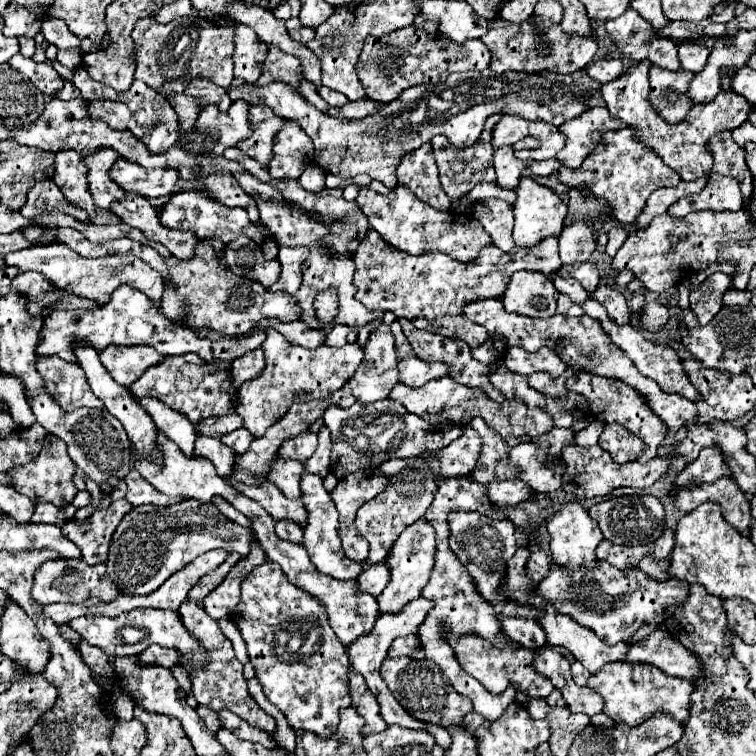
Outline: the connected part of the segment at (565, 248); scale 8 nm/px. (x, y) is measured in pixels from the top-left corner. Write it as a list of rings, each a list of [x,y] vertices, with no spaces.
[[[572,223],[564,229],[560,237],[560,259],[564,265],[572,265],[576,261],[588,261],[596,247],[594,231],[584,223]]]

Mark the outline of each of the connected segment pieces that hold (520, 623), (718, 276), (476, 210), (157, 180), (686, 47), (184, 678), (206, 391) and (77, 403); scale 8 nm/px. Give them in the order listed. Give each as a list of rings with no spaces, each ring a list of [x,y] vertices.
[[[502,615],[498,617],[502,623],[502,631],[508,637],[514,637],[522,647],[540,649],[546,645],[546,633],[534,619],[504,619]]]
[[[714,273],[712,275],[712,287],[714,287],[714,293],[718,297],[722,297],[732,287],[732,277],[728,277],[726,273]]]
[[[484,199],[472,205],[472,217],[482,223],[486,233],[492,237],[492,243],[502,251],[512,251],[512,207],[502,199]]]
[[[124,157],[116,161],[110,169],[112,181],[116,181],[124,191],[140,193],[148,199],[160,199],[174,193],[174,185],[180,175],[176,169],[144,169]]]
[[[680,43],[678,45],[680,65],[686,71],[700,73],[700,69],[704,69],[704,65],[706,65],[708,55],[710,55],[710,51],[706,47],[700,47],[700,45],[690,45],[690,43]]]
[[[174,665],[172,669],[172,675],[174,675],[174,679],[180,683],[180,687],[186,691],[186,695],[192,695],[192,675],[182,667],[182,665]]]
[[[166,357],[160,365],[152,365],[152,369],[146,369],[146,373],[134,381],[128,389],[134,397],[156,397],[164,401],[168,407],[184,413],[194,423],[218,417],[230,413],[236,405],[232,405],[232,397],[224,393],[224,385],[228,385],[228,371],[218,369],[216,373],[210,373],[210,363],[198,361],[198,363],[184,363],[182,357]]]
[[[38,357],[36,369],[42,375],[48,395],[52,395],[66,413],[78,407],[102,407],[102,401],[92,393],[78,363],[70,363],[60,357]]]

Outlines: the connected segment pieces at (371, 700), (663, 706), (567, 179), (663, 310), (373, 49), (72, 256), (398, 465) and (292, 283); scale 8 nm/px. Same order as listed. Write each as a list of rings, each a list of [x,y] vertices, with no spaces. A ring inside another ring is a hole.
[[[350,671],[348,673],[348,691],[352,697],[352,707],[358,711],[358,715],[364,717],[364,727],[362,727],[362,735],[372,735],[372,733],[382,733],[386,729],[384,719],[380,717],[380,707],[376,697],[372,695],[372,691],[368,689],[364,677],[360,677],[360,673]]]
[[[578,661],[572,663],[572,677],[576,685],[586,685],[604,699],[604,713],[612,721],[622,721],[630,727],[642,725],[648,717],[656,713],[668,713],[674,721],[684,723],[690,713],[690,695],[694,693],[694,685],[670,677],[664,671],[656,669],[654,665],[648,663],[610,663],[604,665],[598,673],[586,671]]]
[[[632,127],[604,133],[602,141],[584,159],[582,165],[578,169],[562,167],[558,171],[558,179],[568,187],[586,185],[598,199],[610,205],[614,219],[622,225],[632,223],[640,215],[654,189],[664,185],[676,187],[680,183],[680,175],[676,175],[674,169],[668,169],[668,165],[664,165],[664,161],[656,157],[656,151],[646,149],[646,145],[636,137],[636,131]]]
[[[650,301],[650,303],[646,303],[646,307],[642,311],[642,327],[648,331],[660,331],[666,325],[668,317],[670,317],[668,307],[664,307],[656,301]]]
[[[404,27],[384,37],[366,37],[356,65],[356,73],[370,99],[388,103],[408,87],[420,83],[428,83],[428,85],[440,83],[450,73],[486,71],[488,61],[490,61],[490,51],[484,47],[480,39],[470,39],[462,45],[456,45],[450,39],[442,39],[442,41],[432,39],[424,33],[418,33],[414,27]]]
[[[58,241],[48,245],[32,245],[16,253],[8,253],[4,257],[4,263],[16,265],[20,271],[30,271],[30,269],[40,271],[54,287],[64,289],[78,297],[94,299],[98,305],[106,305],[110,301],[112,291],[122,283],[136,287],[146,297],[150,297],[156,305],[160,305],[160,297],[164,293],[164,283],[160,273],[156,273],[156,269],[152,269],[150,265],[146,265],[144,261],[132,255],[104,255],[98,259],[86,259],[86,257],[80,257],[76,251],[68,249],[68,245],[60,245]]]
[[[389,459],[379,466],[379,470],[383,475],[390,477],[400,472],[402,467],[406,467],[406,465],[408,465],[408,461],[410,461],[410,459]]]
[[[280,247],[278,261],[282,265],[282,273],[278,281],[270,287],[270,291],[288,291],[296,293],[302,283],[302,263],[306,261],[308,251],[296,247]]]

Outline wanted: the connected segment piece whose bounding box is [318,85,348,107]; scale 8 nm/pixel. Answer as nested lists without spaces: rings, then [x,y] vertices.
[[[318,87],[318,93],[320,93],[320,97],[328,103],[328,105],[332,105],[332,107],[342,107],[346,101],[348,101],[348,97],[344,97],[342,93],[336,93],[336,91],[332,91],[332,89],[328,89],[328,87]]]

